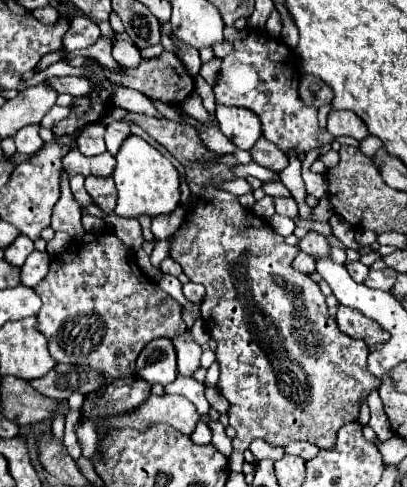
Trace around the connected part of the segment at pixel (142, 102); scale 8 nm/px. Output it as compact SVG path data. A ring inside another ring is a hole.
M103 77L103 83L105 83L105 87L111 87L111 89L113 89L113 101L115 101L115 105L119 105L121 109L163 119L163 115L153 107L153 103L151 103L145 95L141 95L139 91L125 89L125 87L117 87L117 85L109 83L105 77Z

